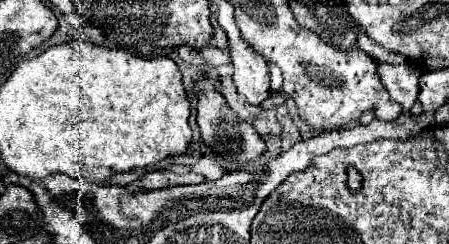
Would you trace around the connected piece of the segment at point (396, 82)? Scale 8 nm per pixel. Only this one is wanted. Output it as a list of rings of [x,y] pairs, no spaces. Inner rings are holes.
[[[377,64],[381,82],[385,82],[385,90],[389,96],[403,106],[403,112],[409,112],[411,106],[417,100],[419,94],[419,78],[421,78],[421,68],[401,68],[401,66],[391,66],[391,64]]]

